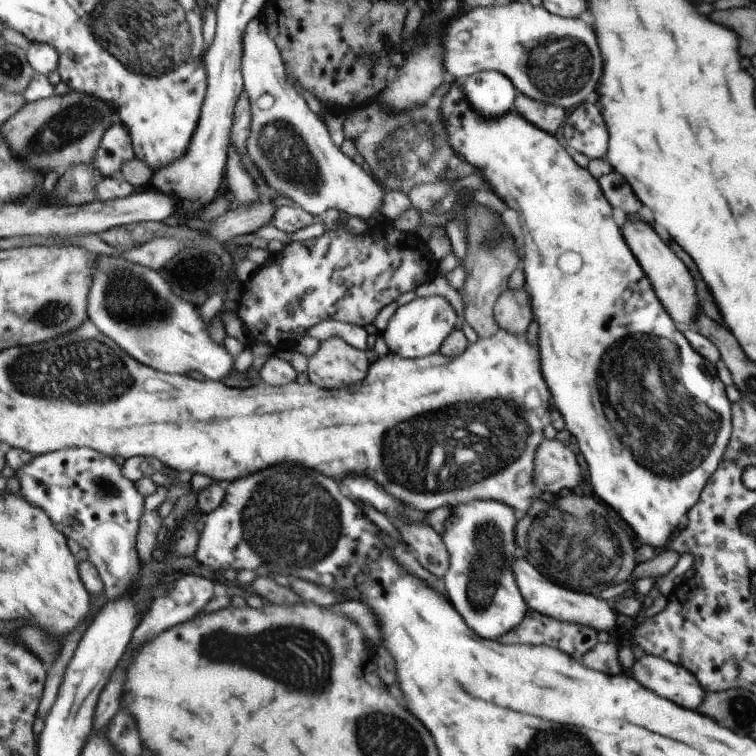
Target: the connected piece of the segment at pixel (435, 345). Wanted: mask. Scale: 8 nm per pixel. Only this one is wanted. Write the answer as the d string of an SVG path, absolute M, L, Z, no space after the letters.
M431 295L415 297L410 302L398 306L380 336L388 348L388 353L408 359L418 359L440 352L442 344L453 328L455 328L455 312L451 304L445 298Z

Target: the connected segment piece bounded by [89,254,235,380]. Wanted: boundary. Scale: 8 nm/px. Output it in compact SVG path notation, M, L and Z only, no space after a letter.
M99 254L94 266L94 282L89 294L89 316L101 332L109 335L132 357L164 373L201 372L205 374L205 378L223 380L235 368L234 357L225 350L225 346L209 336L207 326L201 314L197 312L197 308L185 302L183 298L179 298L159 272L142 264L127 261L124 256Z

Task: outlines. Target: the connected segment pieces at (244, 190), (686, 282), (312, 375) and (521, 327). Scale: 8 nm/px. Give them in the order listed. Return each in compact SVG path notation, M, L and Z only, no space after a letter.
M232 144L228 152L227 182L235 198L241 205L250 205L259 201L258 192L255 188L254 178L249 174L242 161L242 156Z
M621 215L623 222L623 236L627 236L627 244L631 244L631 252L639 258L639 264L643 264L643 272L651 276L651 284L655 284L655 292L659 292L659 300L663 300L663 308L671 312L671 320L693 324L697 316L697 296L695 296L695 284L683 262L673 254L671 250L655 236L651 226L641 220L627 222Z
M336 336L318 341L317 350L308 356L307 362L309 382L327 390L361 383L368 372L365 351L349 346Z
M524 286L518 290L503 291L495 301L493 313L499 328L510 333L526 332L533 318L531 318L531 308L529 308L529 296Z

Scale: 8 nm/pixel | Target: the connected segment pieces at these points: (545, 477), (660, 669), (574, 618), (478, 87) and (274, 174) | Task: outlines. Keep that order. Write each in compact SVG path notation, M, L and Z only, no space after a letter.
M557 439L542 440L535 452L533 484L536 496L547 491L557 495L560 490L571 491L583 479L575 456L561 446Z
M644 655L639 660L631 660L629 670L639 684L683 708L695 710L705 698L706 690L693 674L663 657Z
M511 557L511 562L510 569L514 573L514 580L517 582L527 610L545 615L556 621L573 623L574 625L585 625L595 629L597 632L608 632L611 628L616 627L616 612L609 601L599 599L595 594L575 592L573 588L562 587L543 576L521 557L518 559Z
M495 71L475 73L461 80L461 90L479 108L480 115L507 114L514 108L518 90L503 74Z
M253 19L243 35L244 55L242 71L245 93L251 99L252 125L251 136L247 146L255 166L262 173L263 180L274 188L280 196L287 197L299 208L313 216L323 216L326 210L338 210L342 217L357 216L365 221L374 218L382 211L383 190L369 174L365 174L355 162L345 158L341 148L336 147L330 139L327 127L320 116L317 116L305 103L298 88L286 77L285 64L274 39L266 31L265 20Z

